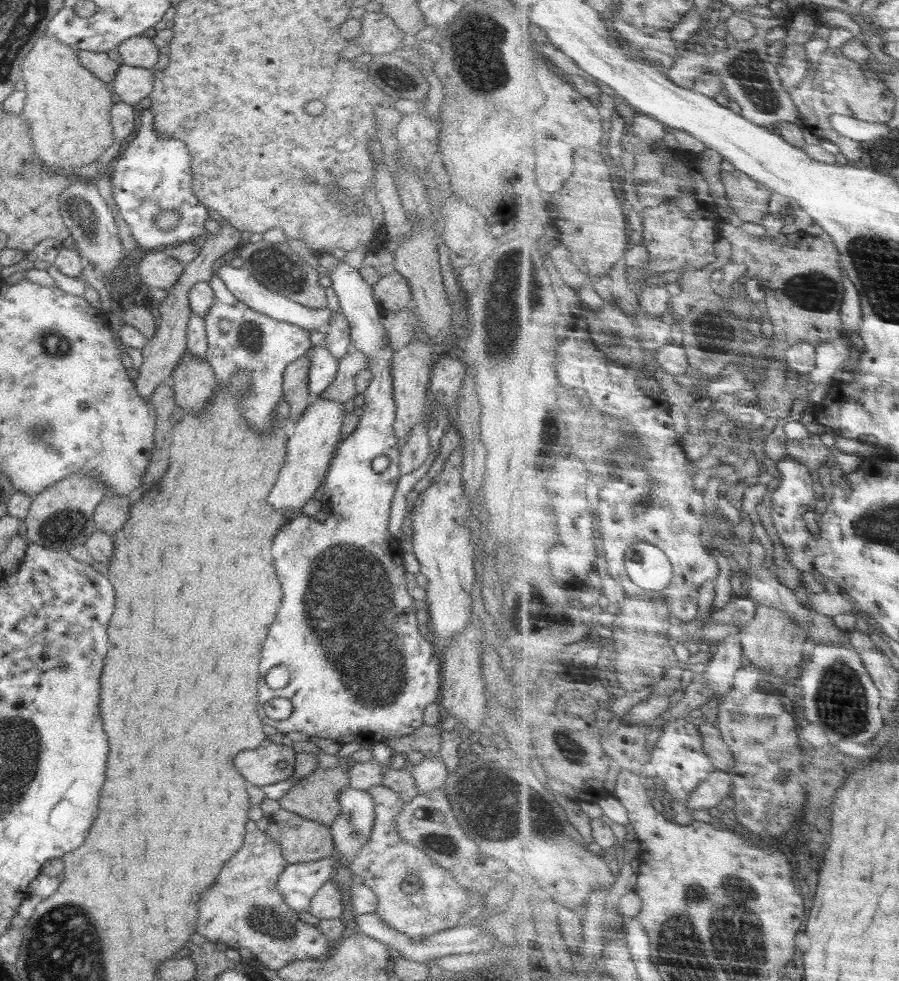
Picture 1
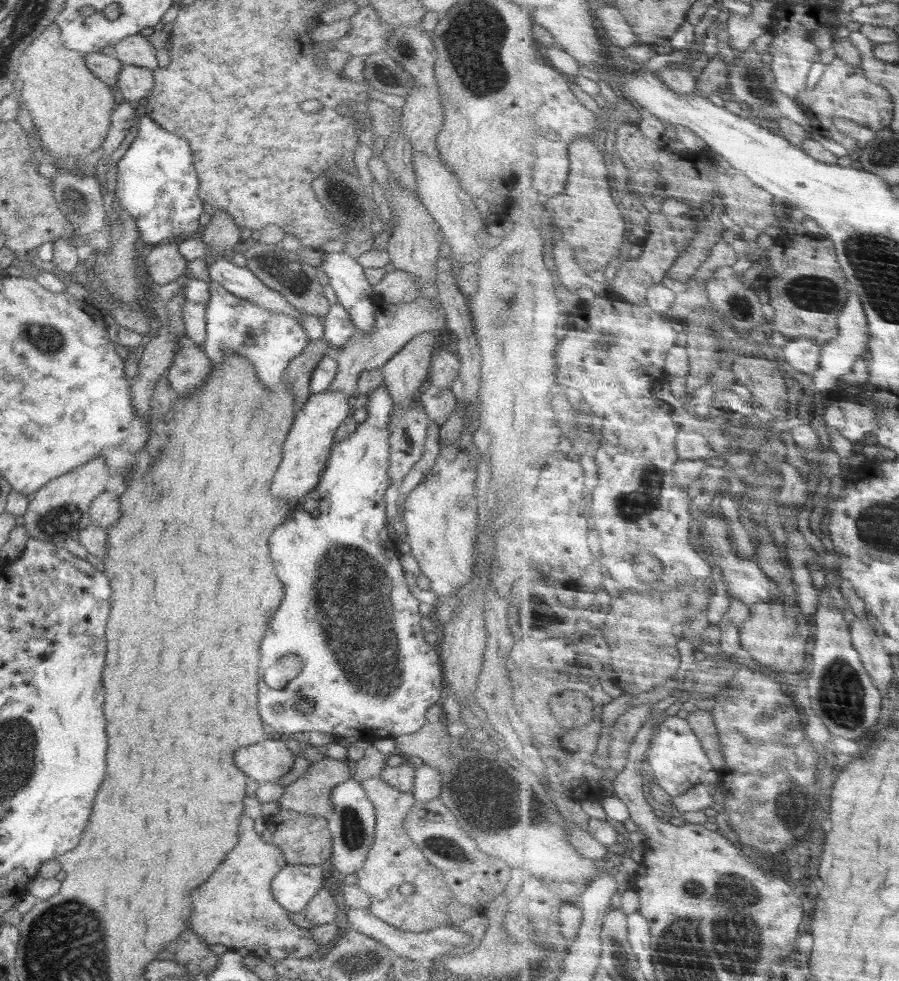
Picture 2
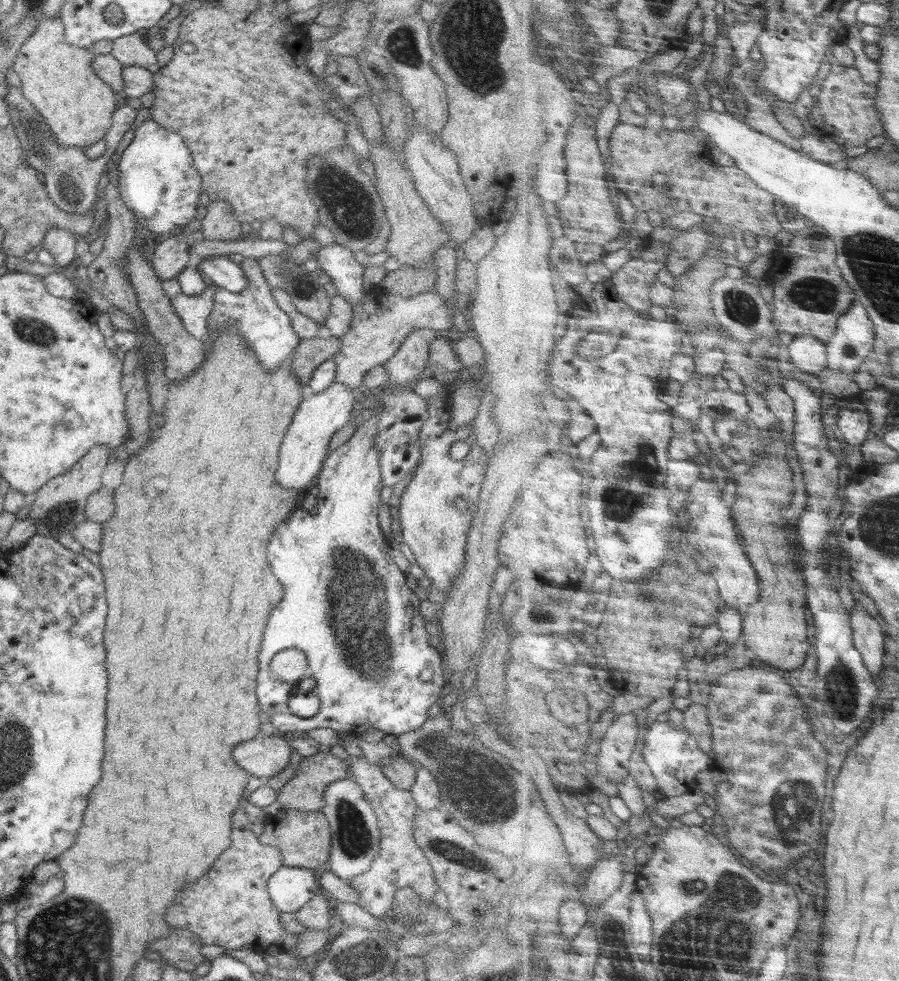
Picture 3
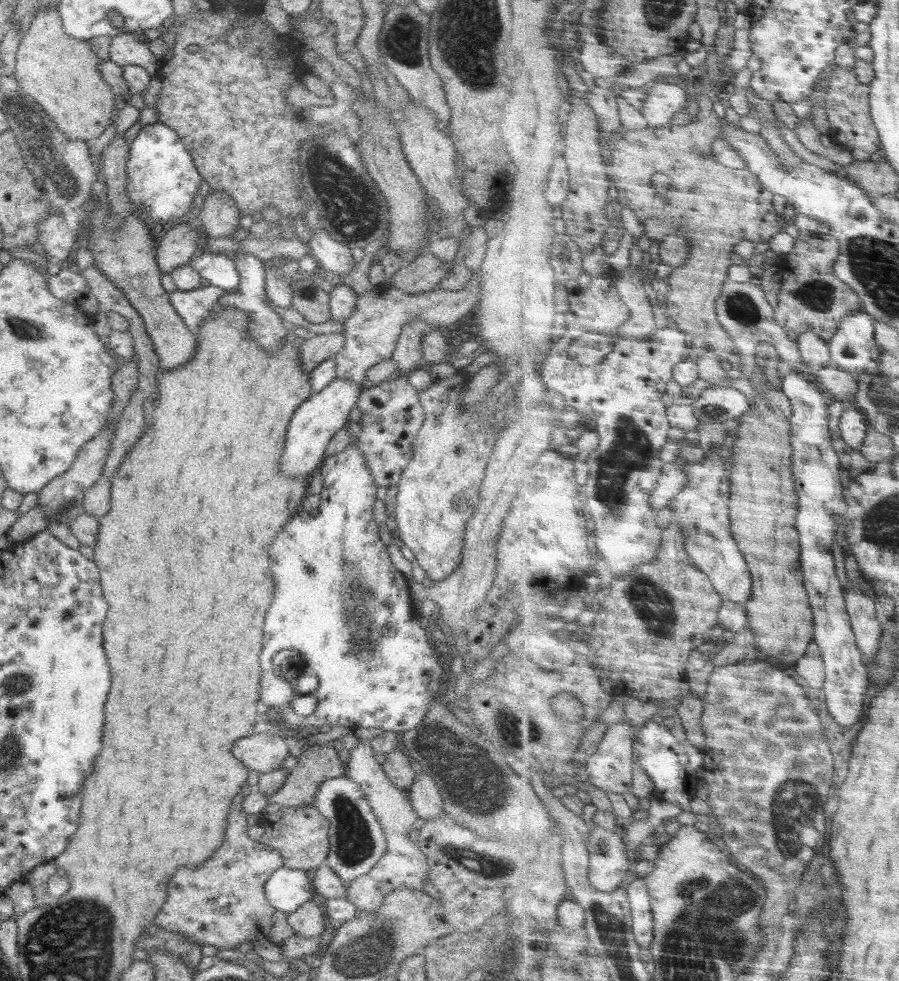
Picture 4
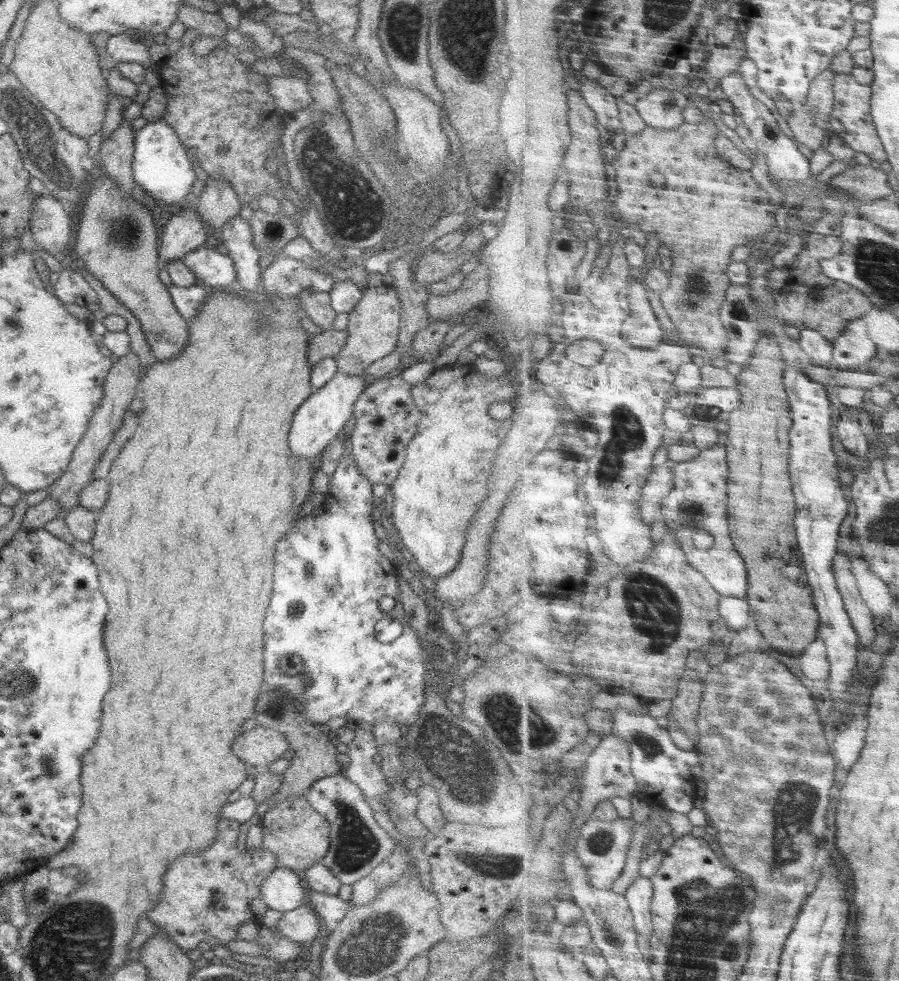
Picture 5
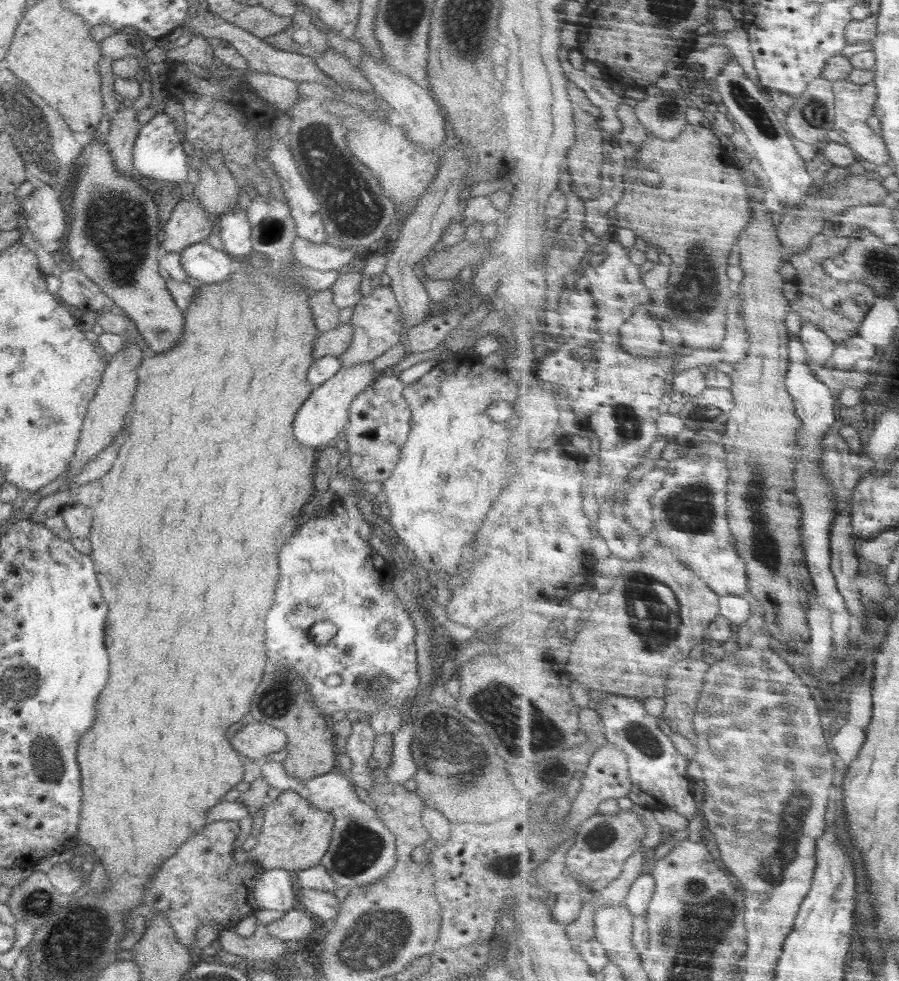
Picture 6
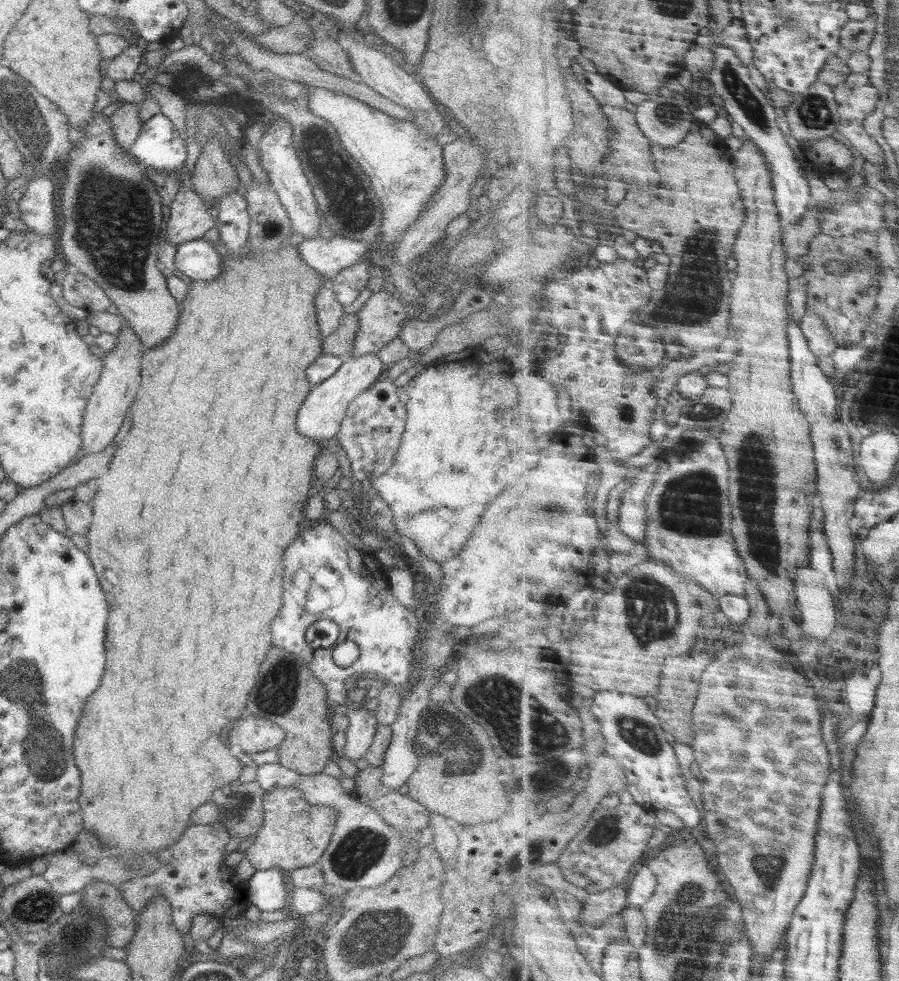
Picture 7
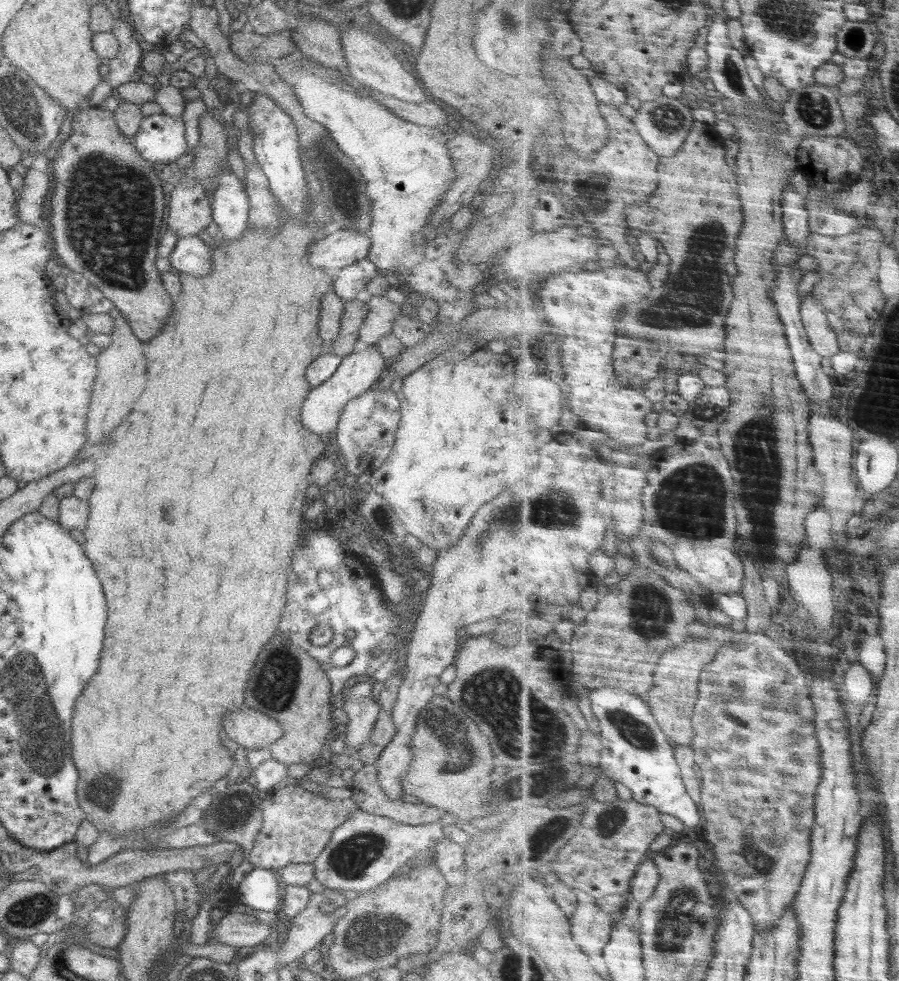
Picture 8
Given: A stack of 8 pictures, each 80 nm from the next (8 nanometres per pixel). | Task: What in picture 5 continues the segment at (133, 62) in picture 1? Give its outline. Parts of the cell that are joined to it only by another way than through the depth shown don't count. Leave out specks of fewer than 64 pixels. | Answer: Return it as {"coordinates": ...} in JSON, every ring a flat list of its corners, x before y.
{"coordinates":[[125,33,111,35,106,39,102,49,106,50,117,63,135,62,150,69,151,66,157,65,150,59,149,48,141,42,130,39,130,35]]}

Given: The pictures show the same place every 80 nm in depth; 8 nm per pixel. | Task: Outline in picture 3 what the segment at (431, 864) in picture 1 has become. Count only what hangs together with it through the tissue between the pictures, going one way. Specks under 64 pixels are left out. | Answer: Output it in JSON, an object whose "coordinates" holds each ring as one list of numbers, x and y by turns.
{"coordinates":[[364,756,354,757,348,763,350,778,356,781,363,790,377,816,377,827,381,832,378,856,371,862,366,873,356,876,349,882,358,893,359,901,357,903,378,919,390,917,392,922,408,923,408,928,423,926,415,918,409,922,401,922,403,918,397,914,393,903,395,892,404,886,410,886,419,899,425,903,434,903,432,898,440,889,436,879,434,879,434,871,425,857,424,850,420,849,414,841,413,824,417,809,415,800,410,791,394,786,384,776,381,767,370,764]]}

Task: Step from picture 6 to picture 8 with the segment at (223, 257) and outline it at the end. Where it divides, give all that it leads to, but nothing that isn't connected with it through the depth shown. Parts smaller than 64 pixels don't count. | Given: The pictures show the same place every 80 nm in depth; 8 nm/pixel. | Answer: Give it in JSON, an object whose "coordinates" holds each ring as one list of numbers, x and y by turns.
{"coordinates":[[197,235,179,238,168,259,180,273,206,276,212,265,212,249]]}

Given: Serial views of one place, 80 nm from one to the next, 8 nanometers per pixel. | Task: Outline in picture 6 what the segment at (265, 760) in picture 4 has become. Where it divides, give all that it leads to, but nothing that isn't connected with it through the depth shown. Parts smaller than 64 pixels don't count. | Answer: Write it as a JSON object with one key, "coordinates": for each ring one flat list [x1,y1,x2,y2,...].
{"coordinates":[[256,720,240,722,234,732,230,740,232,748,242,758,248,757,254,762,264,762,268,754,282,750,287,743,287,737,280,730]]}

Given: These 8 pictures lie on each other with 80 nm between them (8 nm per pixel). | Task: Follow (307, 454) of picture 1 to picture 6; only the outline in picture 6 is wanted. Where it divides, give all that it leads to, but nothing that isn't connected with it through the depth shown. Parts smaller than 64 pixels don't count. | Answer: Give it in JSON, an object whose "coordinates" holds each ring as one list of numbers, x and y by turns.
{"coordinates":[[364,361,349,367,341,367,332,378,315,386,296,414,294,420,296,440,317,452,334,443,349,423,349,408,354,398,357,398,377,377,372,362]]}

